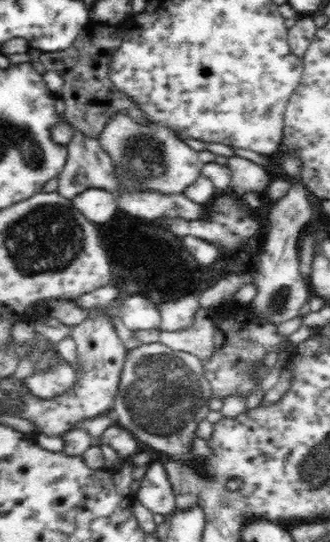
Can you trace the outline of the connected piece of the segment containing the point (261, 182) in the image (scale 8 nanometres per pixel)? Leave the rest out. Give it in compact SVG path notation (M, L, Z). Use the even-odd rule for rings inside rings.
M229 154L227 157L227 167L232 173L231 184L237 188L237 195L243 196L247 192L255 192L264 198L267 185L271 180L268 172L251 160L234 154Z

